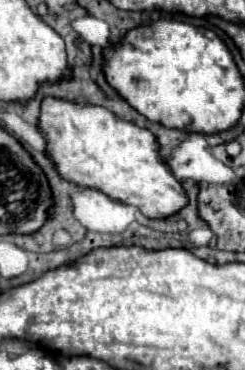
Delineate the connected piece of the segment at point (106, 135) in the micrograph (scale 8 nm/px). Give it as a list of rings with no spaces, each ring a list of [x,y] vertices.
[[[43,97],[39,113],[39,131],[47,141],[47,157],[53,161],[57,173],[79,187],[97,189],[111,199],[123,201],[141,209],[147,217],[167,217],[187,205],[181,183],[167,171],[161,157],[157,157],[157,141],[149,129],[137,127],[131,121],[119,119],[113,111],[101,105],[75,105],[75,101],[63,101],[59,97]]]

